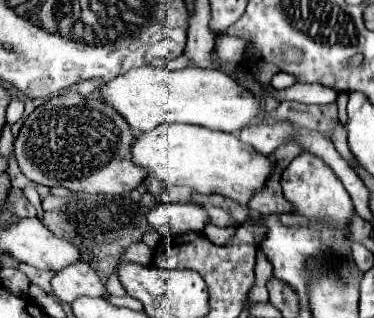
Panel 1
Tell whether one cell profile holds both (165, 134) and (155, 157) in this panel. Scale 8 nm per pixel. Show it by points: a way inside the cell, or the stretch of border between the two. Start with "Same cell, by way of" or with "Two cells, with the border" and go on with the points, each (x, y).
Same cell, by way of (162, 147)

